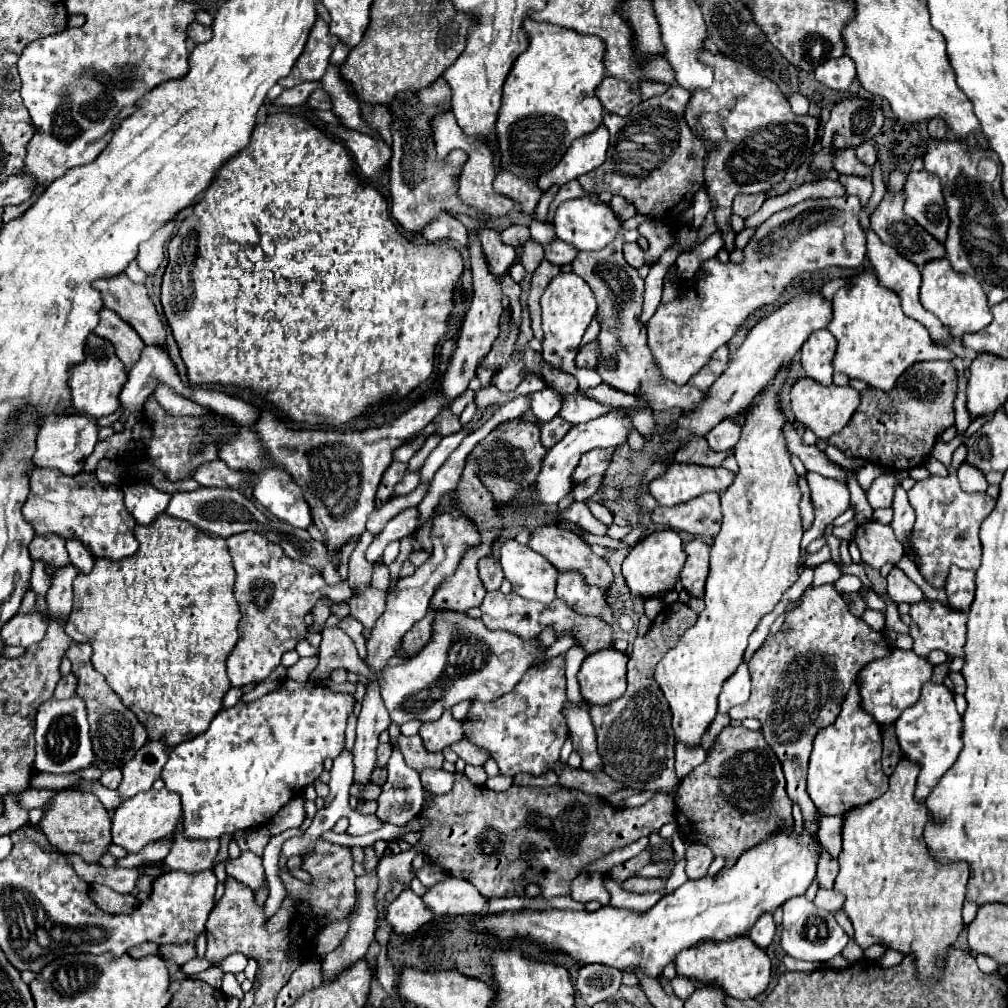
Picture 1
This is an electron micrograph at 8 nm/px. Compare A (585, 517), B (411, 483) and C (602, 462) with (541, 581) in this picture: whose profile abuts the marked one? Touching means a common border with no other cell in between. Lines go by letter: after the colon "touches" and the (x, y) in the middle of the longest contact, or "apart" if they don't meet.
A: apart
B: apart
C: apart

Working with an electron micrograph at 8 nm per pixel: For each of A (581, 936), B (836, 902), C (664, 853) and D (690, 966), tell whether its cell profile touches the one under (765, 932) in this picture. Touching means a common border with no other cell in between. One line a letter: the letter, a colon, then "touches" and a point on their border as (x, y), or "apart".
A: touches (757, 920)
B: apart
C: apart
D: touches (755, 943)

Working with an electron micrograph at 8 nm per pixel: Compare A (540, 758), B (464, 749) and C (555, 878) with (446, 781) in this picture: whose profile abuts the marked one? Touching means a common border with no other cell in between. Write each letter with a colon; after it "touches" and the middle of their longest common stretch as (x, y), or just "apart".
A: apart
B: apart
C: touches (448, 791)

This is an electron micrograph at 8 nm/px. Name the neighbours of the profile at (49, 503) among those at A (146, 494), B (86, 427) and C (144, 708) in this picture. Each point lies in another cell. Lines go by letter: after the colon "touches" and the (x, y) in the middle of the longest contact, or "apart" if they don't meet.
A: touches (127, 508)
B: touches (58, 470)
C: touches (126, 556)

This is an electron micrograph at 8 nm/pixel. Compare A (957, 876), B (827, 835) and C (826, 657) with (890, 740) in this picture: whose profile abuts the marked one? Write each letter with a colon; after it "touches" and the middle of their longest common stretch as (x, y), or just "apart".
A: touches (896, 766)
B: apart
C: apart

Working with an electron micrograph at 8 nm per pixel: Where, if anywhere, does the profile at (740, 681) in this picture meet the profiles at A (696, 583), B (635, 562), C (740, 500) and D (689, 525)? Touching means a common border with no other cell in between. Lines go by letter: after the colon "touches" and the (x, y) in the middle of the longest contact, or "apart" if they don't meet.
A: apart
B: apart
C: touches (722, 686)
D: apart

